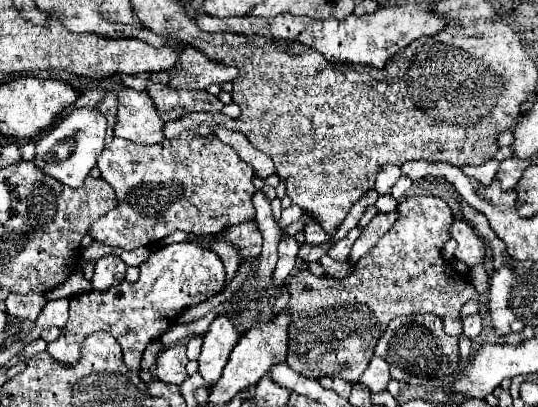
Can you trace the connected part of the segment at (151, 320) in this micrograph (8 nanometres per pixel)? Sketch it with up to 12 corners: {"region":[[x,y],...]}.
{"region":[[160,247],[136,283],[72,297],[48,353],[106,331],[138,371],[146,345],[224,289],[216,253]]}

